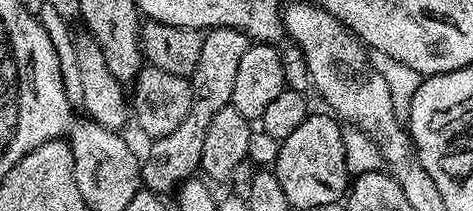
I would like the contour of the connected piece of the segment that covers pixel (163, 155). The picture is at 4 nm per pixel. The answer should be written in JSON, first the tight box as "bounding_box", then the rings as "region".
{"bounding_box":[139,28,249,194],"region":[[[213,28],[204,35],[201,46],[201,59],[197,61],[197,70],[189,78],[193,102],[189,102],[189,114],[185,122],[161,138],[148,143],[147,157],[142,157],[139,172],[143,175],[142,187],[156,194],[174,193],[184,181],[192,179],[200,171],[201,146],[205,146],[205,130],[213,122],[213,114],[228,107],[233,98],[233,86],[237,82],[237,65],[240,64],[245,50],[249,47],[249,38],[241,30],[232,28]]]}

